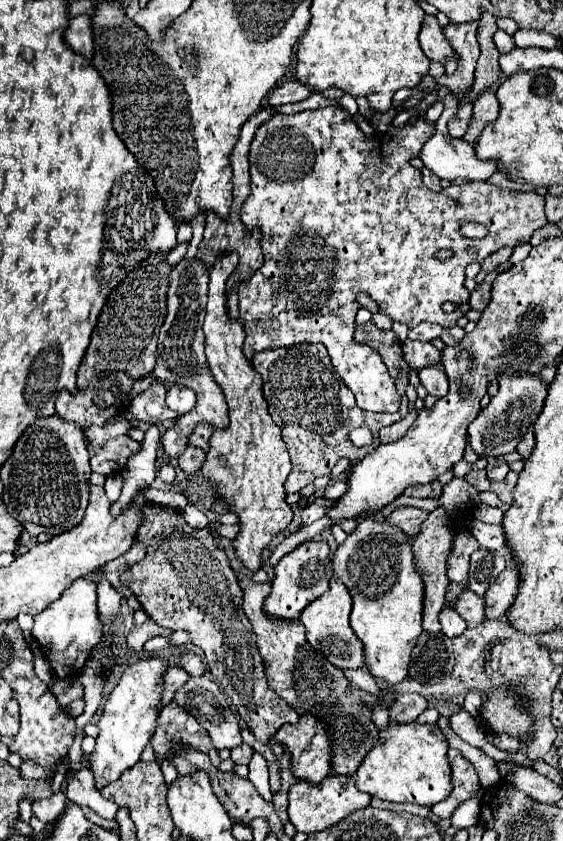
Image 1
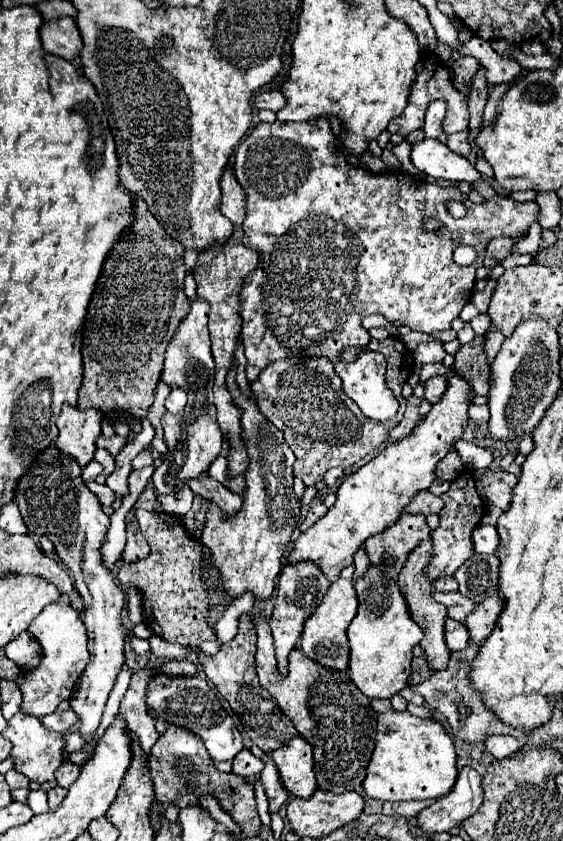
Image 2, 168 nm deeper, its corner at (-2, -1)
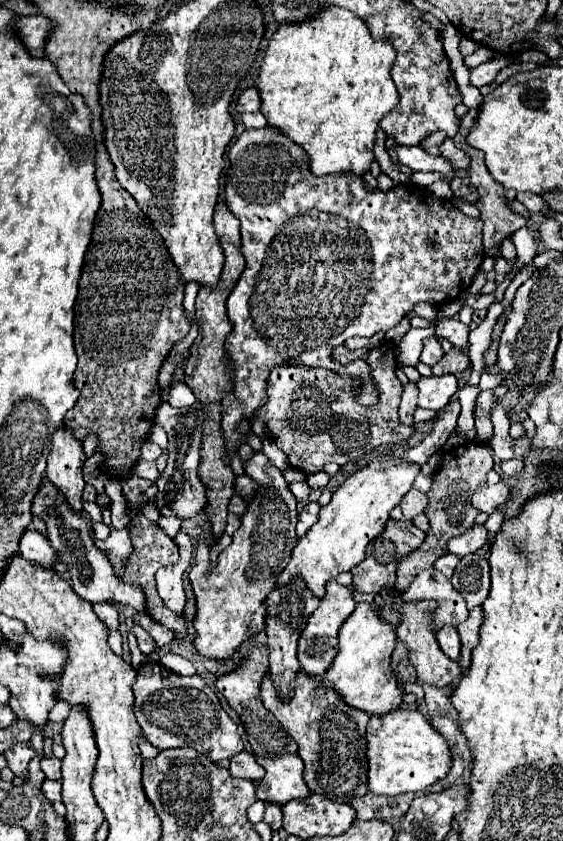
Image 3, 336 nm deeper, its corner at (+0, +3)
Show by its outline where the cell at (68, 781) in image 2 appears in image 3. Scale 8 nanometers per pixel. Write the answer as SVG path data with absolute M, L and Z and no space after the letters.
M43 757L41 769L47 775L47 779L59 779L61 777L61 761L55 757Z

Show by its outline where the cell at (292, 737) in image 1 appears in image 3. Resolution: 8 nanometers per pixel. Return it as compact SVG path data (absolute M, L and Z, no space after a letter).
M289 753L259 763L265 767L265 777L257 785L259 801L285 805L291 799L305 799L311 795L303 779L303 761L299 761L299 755Z

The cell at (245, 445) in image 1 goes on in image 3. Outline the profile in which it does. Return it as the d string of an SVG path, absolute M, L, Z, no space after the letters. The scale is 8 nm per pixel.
M255 453L245 465L245 473L255 479L261 489L249 503L243 523L233 535L233 543L219 555L217 567L207 573L209 549L201 539L195 555L197 565L193 565L189 571L189 581L197 603L197 613L193 617L193 647L201 657L215 659L219 663L229 661L245 641L263 631L263 601L275 589L277 577L285 569L297 543L297 499L289 491L281 471L265 457L265 453Z

